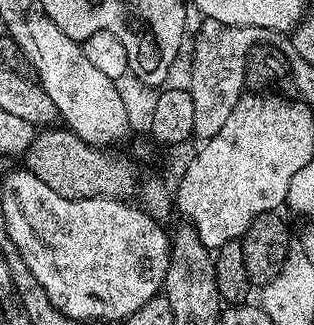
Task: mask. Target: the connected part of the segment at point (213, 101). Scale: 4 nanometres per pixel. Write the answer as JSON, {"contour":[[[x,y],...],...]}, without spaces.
{"contour":[[[210,17],[200,23],[197,38],[193,41],[193,70],[189,73],[187,88],[191,103],[195,103],[193,137],[208,139],[219,135],[223,123],[227,123],[231,111],[235,109],[235,103],[246,92],[245,60],[253,45],[258,44],[259,33],[251,27],[235,27]]]}

